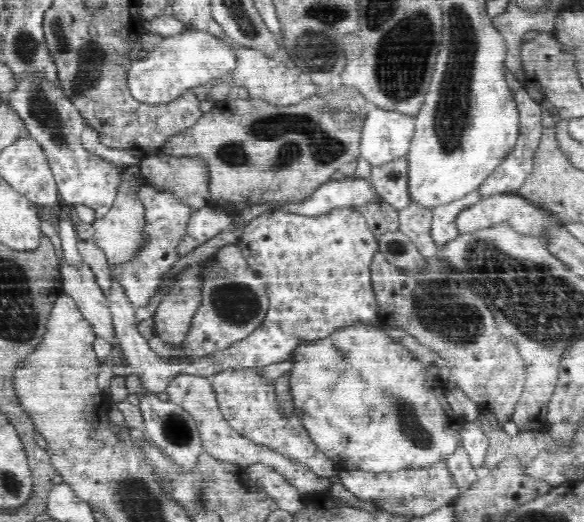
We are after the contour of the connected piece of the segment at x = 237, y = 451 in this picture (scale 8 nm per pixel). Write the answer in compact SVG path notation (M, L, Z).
M188 374L177 375L168 384L167 393L169 397L167 401L176 404L178 408L186 410L195 421L200 440L202 440L202 450L204 450L206 456L210 456L210 458L221 463L239 466L242 470L248 470L254 465L264 466L282 476L290 485L296 487L301 496L315 493L324 494L325 496L326 490L332 485L330 477L320 476L306 463L293 459L288 455L283 455L278 450L271 449L268 445L245 439L236 431L233 431L222 417L208 377Z

